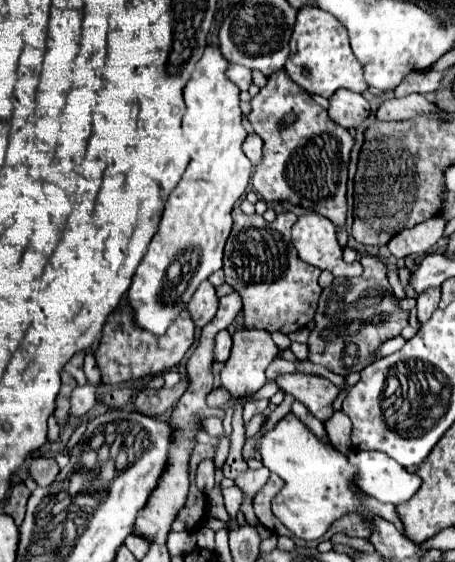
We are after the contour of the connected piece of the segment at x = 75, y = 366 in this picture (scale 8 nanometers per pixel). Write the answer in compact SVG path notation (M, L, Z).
M76 353L64 367L64 371L68 371L78 381L78 385L86 383L86 377L84 377L84 371L82 371L82 363L84 363L84 353Z

